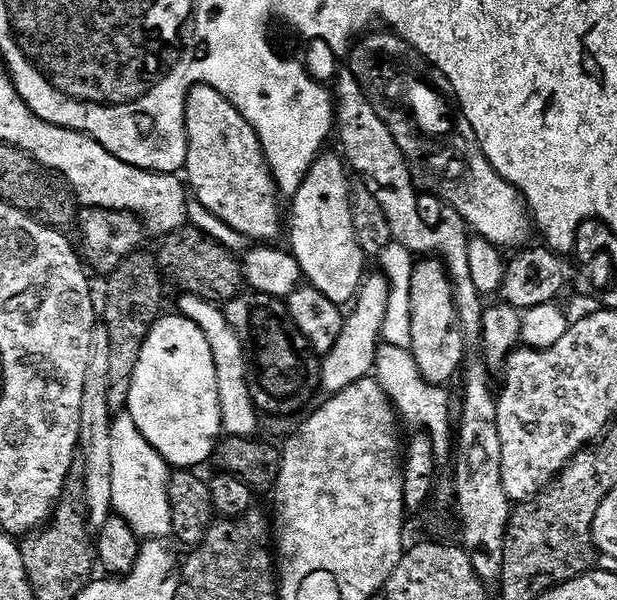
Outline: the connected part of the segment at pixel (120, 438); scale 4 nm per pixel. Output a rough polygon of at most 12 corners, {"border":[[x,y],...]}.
{"border":[[129,414],[112,426],[113,511],[170,536],[172,468]]}

